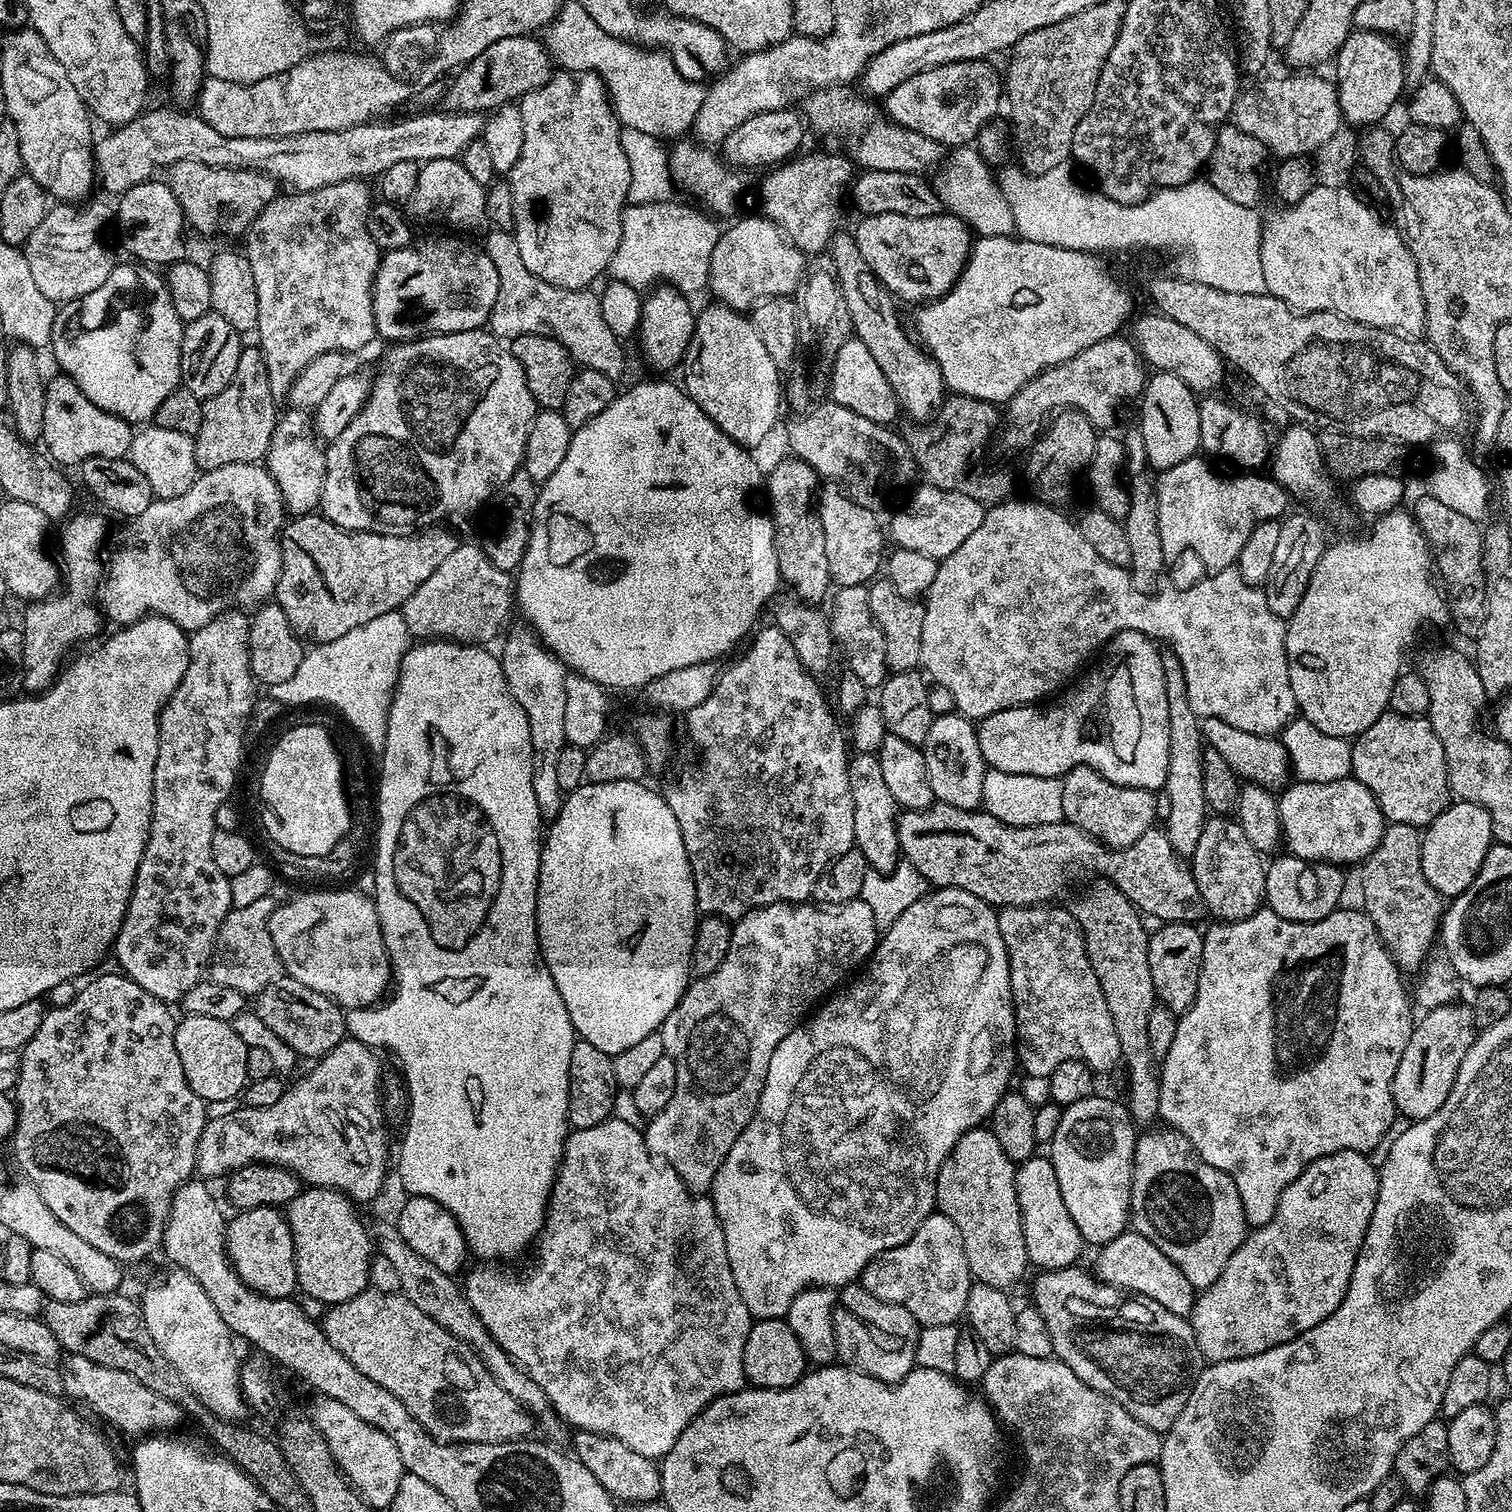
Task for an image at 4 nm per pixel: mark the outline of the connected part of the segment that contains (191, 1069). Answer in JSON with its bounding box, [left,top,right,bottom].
[174,1015,249,1103]

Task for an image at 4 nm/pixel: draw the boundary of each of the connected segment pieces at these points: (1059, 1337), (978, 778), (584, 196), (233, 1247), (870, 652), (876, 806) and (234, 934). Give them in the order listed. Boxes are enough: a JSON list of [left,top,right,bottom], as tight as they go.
[[1031,1266,1205,1434],[922,714,986,812],[506,70,630,290],[224,1206,297,1298],[830,585,890,690],[848,752,902,872],[210,894,282,998]]

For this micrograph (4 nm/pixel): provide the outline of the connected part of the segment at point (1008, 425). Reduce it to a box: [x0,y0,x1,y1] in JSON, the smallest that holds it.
[1002,334,1146,450]

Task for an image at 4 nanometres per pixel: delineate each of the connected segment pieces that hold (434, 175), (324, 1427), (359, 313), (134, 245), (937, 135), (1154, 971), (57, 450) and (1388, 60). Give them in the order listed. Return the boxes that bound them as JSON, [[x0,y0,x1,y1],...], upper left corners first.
[[406,159,489,234],[310,1398,406,1510],[246,179,382,398],[114,178,186,266],[886,60,1002,146],[1148,924,1204,1014],[42,374,133,466],[1334,30,1405,130]]

